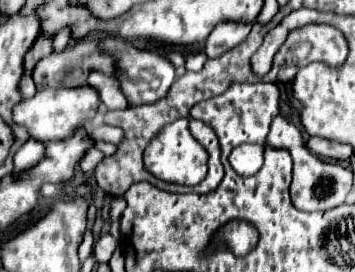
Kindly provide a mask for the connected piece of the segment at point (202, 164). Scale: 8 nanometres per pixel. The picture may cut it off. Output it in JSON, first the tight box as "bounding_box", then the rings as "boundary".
{"bounding_box":[143,117,207,185],"boundary":[[[189,117],[177,119],[175,123],[161,129],[157,137],[147,145],[143,159],[147,171],[151,171],[155,177],[163,181],[177,183],[177,185],[199,185],[207,173],[207,153],[205,149],[201,149],[197,141],[193,141],[189,133]]]}

